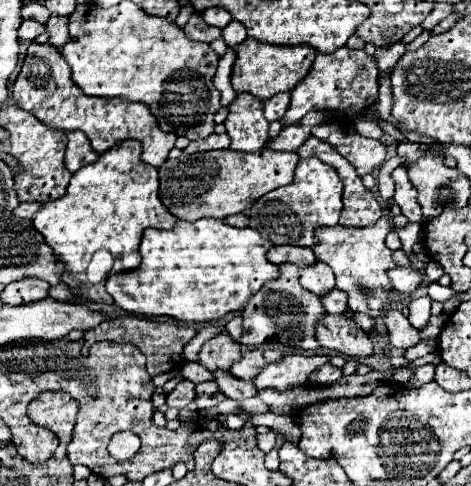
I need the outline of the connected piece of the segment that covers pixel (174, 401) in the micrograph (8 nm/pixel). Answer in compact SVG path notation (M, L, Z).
M183 379L183 381L179 381L177 387L167 395L167 405L169 405L169 407L175 407L175 409L181 409L181 407L187 407L193 399L195 399L195 383Z

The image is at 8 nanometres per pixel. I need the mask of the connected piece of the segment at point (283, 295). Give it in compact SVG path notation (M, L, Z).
M279 265L279 277L273 281L267 281L245 305L241 311L243 317L243 345L259 345L267 341L277 341L283 345L315 351L319 349L319 343L315 341L315 323L325 315L325 309L321 307L319 297L313 297L313 293L305 291L299 285L299 273L297 265Z

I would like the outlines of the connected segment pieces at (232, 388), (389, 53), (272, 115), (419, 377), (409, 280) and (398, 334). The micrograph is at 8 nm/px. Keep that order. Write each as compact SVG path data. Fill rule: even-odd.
M211 371L213 373L213 381L219 385L221 393L229 399L249 399L257 393L255 385L251 385L251 381L241 381L237 377L233 377L229 371Z
M397 42L390 46L378 47L374 57L380 71L392 69L400 57L406 52L408 45Z
M279 93L279 95L273 95L271 99L265 101L265 107L263 107L263 113L265 113L265 119L267 121L275 121L275 119L281 119L285 115L285 111L289 109L289 93Z
M421 365L421 367L413 373L413 377L411 377L411 381L407 383L407 387L421 387L421 385L433 381L433 373L435 373L435 365Z
M393 267L393 269L389 269L389 279L391 279L393 287L403 295L409 295L423 283L421 271L413 269L413 267Z
M387 309L387 311L383 313L383 321L385 321L385 327L387 327L387 331L389 331L391 343L393 343L395 347L399 347L399 349L407 349L407 347L415 345L415 343L421 339L419 331L409 323L409 319L407 319L405 315L399 313L397 309Z

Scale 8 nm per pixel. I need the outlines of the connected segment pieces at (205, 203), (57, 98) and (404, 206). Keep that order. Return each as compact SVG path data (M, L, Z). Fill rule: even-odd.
M217 149L217 151L193 153L193 155L181 157L179 161L167 159L165 165L159 167L161 201L177 219L185 219L185 221L197 221L201 217L223 219L227 215L243 213L265 193L293 181L293 173L295 173L297 163L299 163L299 157L297 157L295 151L289 153L289 151L271 151L271 149L263 149L263 151L257 151L257 153L241 153L241 151L233 151L233 149L221 149L219 151Z
M31 43L21 67L19 77L13 83L13 99L15 103L39 117L43 123L55 129L71 131L81 129L89 141L91 147L97 153L103 153L111 149L117 141L123 139L139 139L143 143L143 155L141 159L149 165L163 165L169 151L175 145L177 135L165 133L159 129L157 119L151 115L149 105L145 103L129 103L129 101L111 101L103 97L87 97L73 81L71 81L71 69L67 61L63 59L61 51L49 43Z
M397 167L393 171L395 179L395 201L401 207L401 213L411 221L411 223L421 223L423 213L417 203L417 189L413 189L413 183L407 179L409 175L405 173L405 167Z

